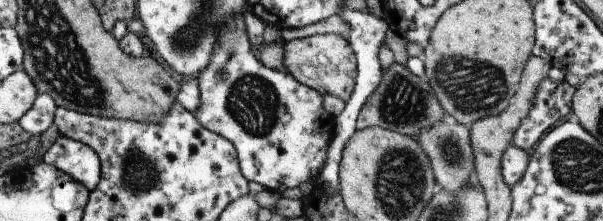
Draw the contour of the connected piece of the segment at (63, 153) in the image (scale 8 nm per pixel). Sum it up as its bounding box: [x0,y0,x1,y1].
[43,135,101,192]

